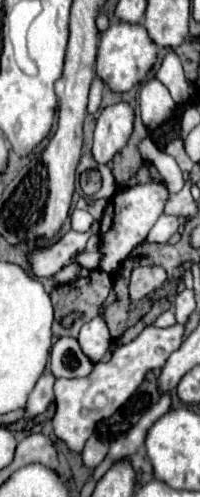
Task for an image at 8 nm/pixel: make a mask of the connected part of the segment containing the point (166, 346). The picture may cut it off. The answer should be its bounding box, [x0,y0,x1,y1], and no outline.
[53,324,183,454]

